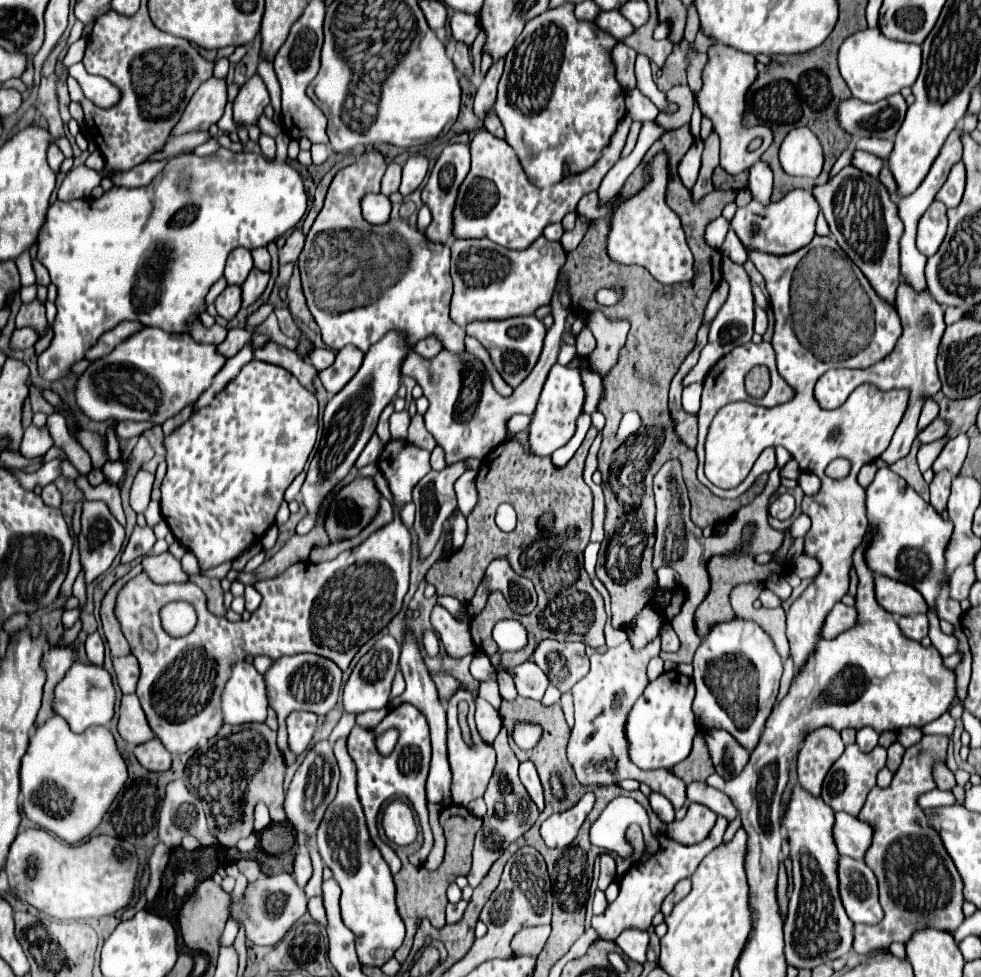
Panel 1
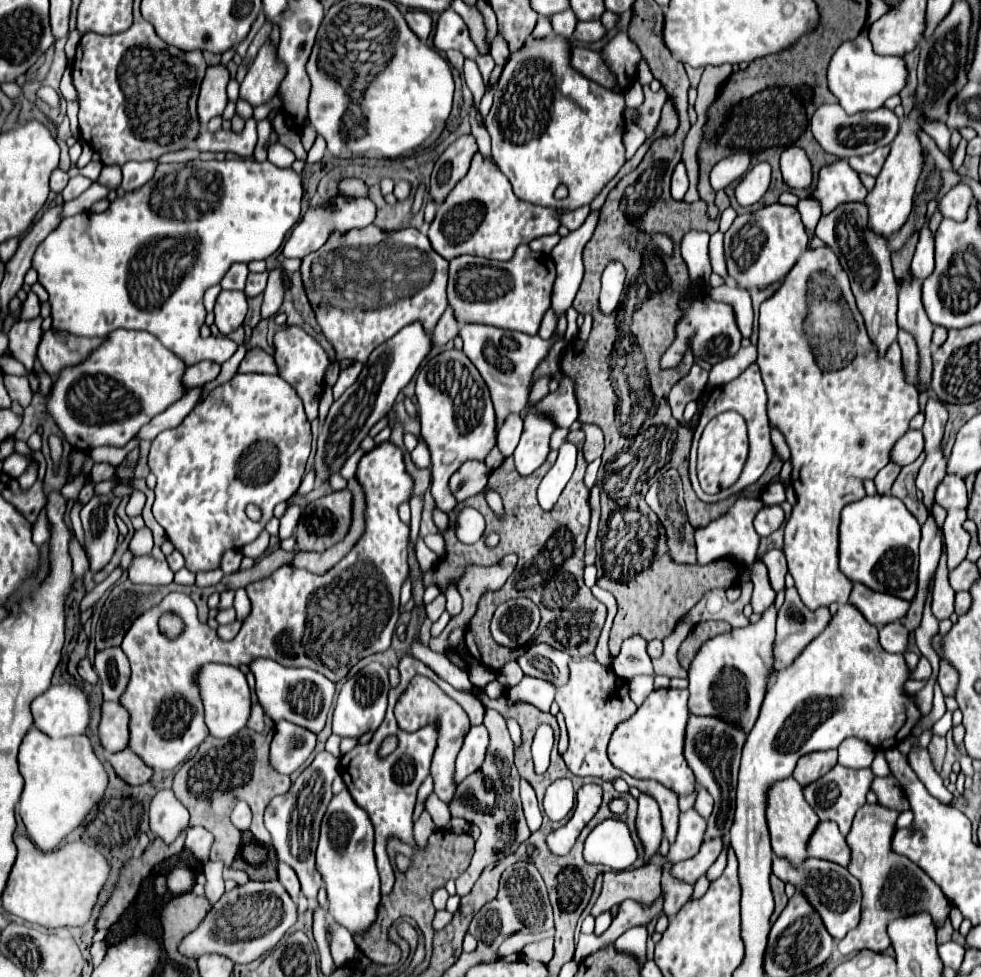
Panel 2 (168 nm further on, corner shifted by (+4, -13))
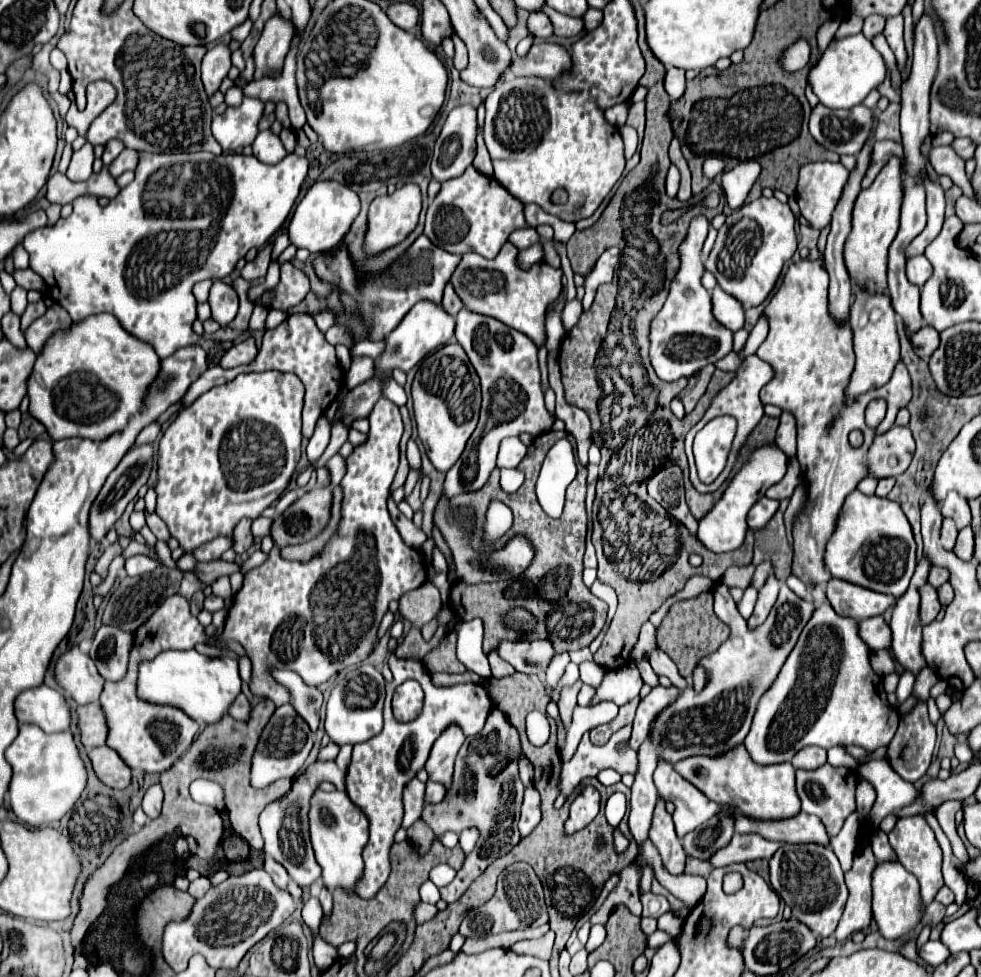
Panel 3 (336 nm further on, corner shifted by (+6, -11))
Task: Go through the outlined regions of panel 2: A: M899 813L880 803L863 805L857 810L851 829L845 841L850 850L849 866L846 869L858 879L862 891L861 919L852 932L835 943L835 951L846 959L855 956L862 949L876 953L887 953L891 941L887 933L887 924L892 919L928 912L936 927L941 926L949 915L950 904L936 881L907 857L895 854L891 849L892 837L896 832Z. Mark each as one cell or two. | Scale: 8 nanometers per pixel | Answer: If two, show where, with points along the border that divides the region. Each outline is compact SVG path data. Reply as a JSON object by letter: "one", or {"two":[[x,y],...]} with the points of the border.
{"A":"one"}

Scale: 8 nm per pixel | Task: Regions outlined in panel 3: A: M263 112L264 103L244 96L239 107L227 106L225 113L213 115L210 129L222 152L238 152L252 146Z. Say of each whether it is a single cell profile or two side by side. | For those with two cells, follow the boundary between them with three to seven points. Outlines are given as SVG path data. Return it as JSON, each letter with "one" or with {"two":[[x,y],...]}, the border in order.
{"A":"one"}

